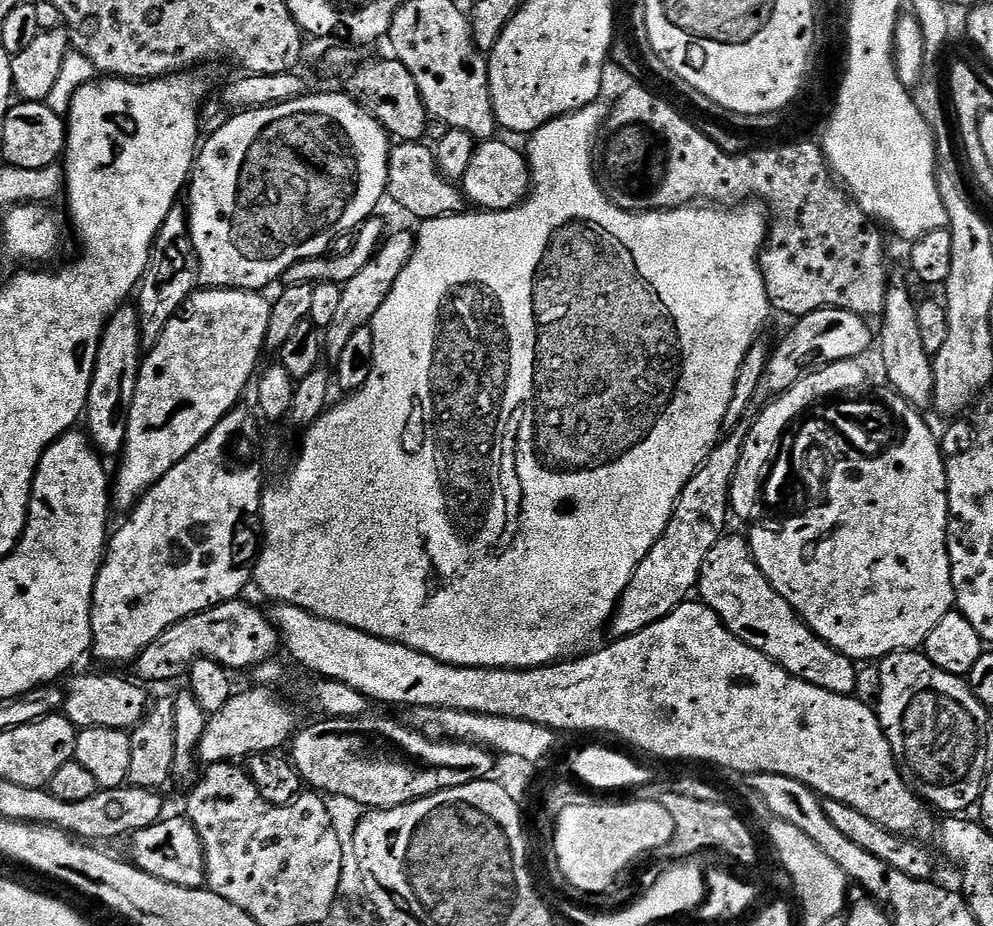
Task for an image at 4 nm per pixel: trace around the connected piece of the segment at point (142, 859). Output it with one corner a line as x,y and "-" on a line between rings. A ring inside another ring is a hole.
161,818
157,824
146,826
133,832
131,863
142,869
146,874
158,878
162,882
170,882
183,888
204,888
206,884
206,857
200,835
187,819
168,820

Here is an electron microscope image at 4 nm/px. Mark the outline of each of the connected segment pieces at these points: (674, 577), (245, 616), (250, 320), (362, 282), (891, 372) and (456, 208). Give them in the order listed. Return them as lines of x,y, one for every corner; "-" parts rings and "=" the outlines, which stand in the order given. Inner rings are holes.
819,308
810,314
799,317
793,324
796,325
793,326
788,337
777,348
771,349
764,377
762,382
758,382
758,390
754,390
754,398
750,398
750,406
746,406
744,417
740,419
738,426
731,429
712,449
712,453
704,459
700,469
690,478
690,482
686,482
682,494
676,499
676,508
672,512
666,530
662,530
658,542
654,542
654,546
650,546
650,554
646,554
646,558
642,558
642,562
634,570
631,582
626,586
615,612
612,613
610,629
612,628
611,635
613,637
633,636
638,634
638,630
646,630
646,626
666,618
666,614
670,614
691,597
688,596
691,592
693,595
697,591
700,583
700,571
706,562
706,554
710,554
710,550
714,550
714,546
725,535
724,523
730,520
728,490
734,482
734,470
738,470
738,458
742,458
742,446
746,442
746,434
750,434
752,424
760,417
761,410
786,390
793,388
809,372
818,372
828,364
843,360
859,361
860,355
871,346
872,342
874,344
874,330
872,334
872,328
868,325
871,323
865,317
854,314
845,308
=
243,599
231,600
205,612
187,616
174,626
170,626
150,646
137,656
134,667
141,681
172,680
189,671
197,658
213,660
227,670
233,668
255,669
257,664
267,664
273,659
276,647
281,647
280,633
267,615
264,616
252,604
244,604
=
201,287
186,298
186,302
180,307
180,311
170,318
166,330
162,330
162,338
158,338
158,342
153,348
147,349
146,355
143,357
140,365
140,377
136,383
134,402
130,406
130,426
126,430
124,450
118,460
118,463
120,463
120,469
118,469
117,472
114,472
115,503
117,500
125,510
131,509
153,484
157,484
160,479
162,479
162,477
179,462
179,460
186,458
186,454
193,452
197,446
207,438
210,434
210,430
214,430
214,426
218,426
218,422
226,415
226,413
231,412
233,408
241,403
240,395
247,390
248,383
250,383
249,388
253,383
254,377
258,372
256,363
260,360
260,351
265,351
266,348
264,339
266,338
266,330
270,326
271,309
272,304
270,303
270,300
267,300
267,298
264,297
264,294
261,294
260,292
247,292
245,288
=
396,232
391,236
392,233
381,243
370,258
370,262
366,262
366,266
362,266
361,272
354,274
354,278
350,278
350,282
342,285
342,299
340,299
338,311
322,336
329,361
335,362
339,359
342,350
354,335
354,330
371,325
374,314
378,314
378,310
382,310
382,302
386,302
390,290
394,290
394,282
398,282
398,276
402,274
402,270
414,254
416,236
413,233
=
893,277
889,283
884,315
880,318
882,332
878,334
878,342
882,344
882,362
888,378
887,383
892,390
906,398
913,408
921,412
930,408
933,398
933,366
932,358
922,343
922,334
919,333
917,303
902,278
=
405,140
391,145
388,154
387,199
404,212
417,216
417,221
433,220
465,211
466,197
453,181
445,180
436,164
436,153
427,143

